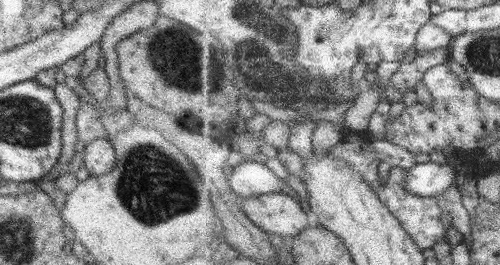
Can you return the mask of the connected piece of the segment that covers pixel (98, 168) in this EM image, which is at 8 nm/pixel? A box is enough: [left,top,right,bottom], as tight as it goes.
[82,137,116,176]

